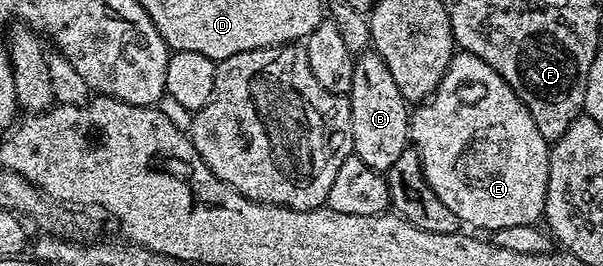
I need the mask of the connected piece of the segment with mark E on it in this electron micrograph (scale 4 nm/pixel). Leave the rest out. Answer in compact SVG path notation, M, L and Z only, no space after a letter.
M462 52L456 53L452 57L449 68L445 72L441 84L435 89L434 95L414 107L409 118L409 138L420 156L424 179L428 182L429 188L437 194L441 204L445 204L446 208L459 217L463 224L476 226L479 230L490 232L501 228L517 228L517 224L533 226L543 218L545 192L549 184L549 160L551 159L549 144L545 140L545 136L541 136L541 132L537 132L537 124L533 124L533 116L529 116L529 108L525 108L525 104L516 96L513 88L509 88L509 84L505 84L502 76L493 68L489 68L489 64L485 64L485 60Z

